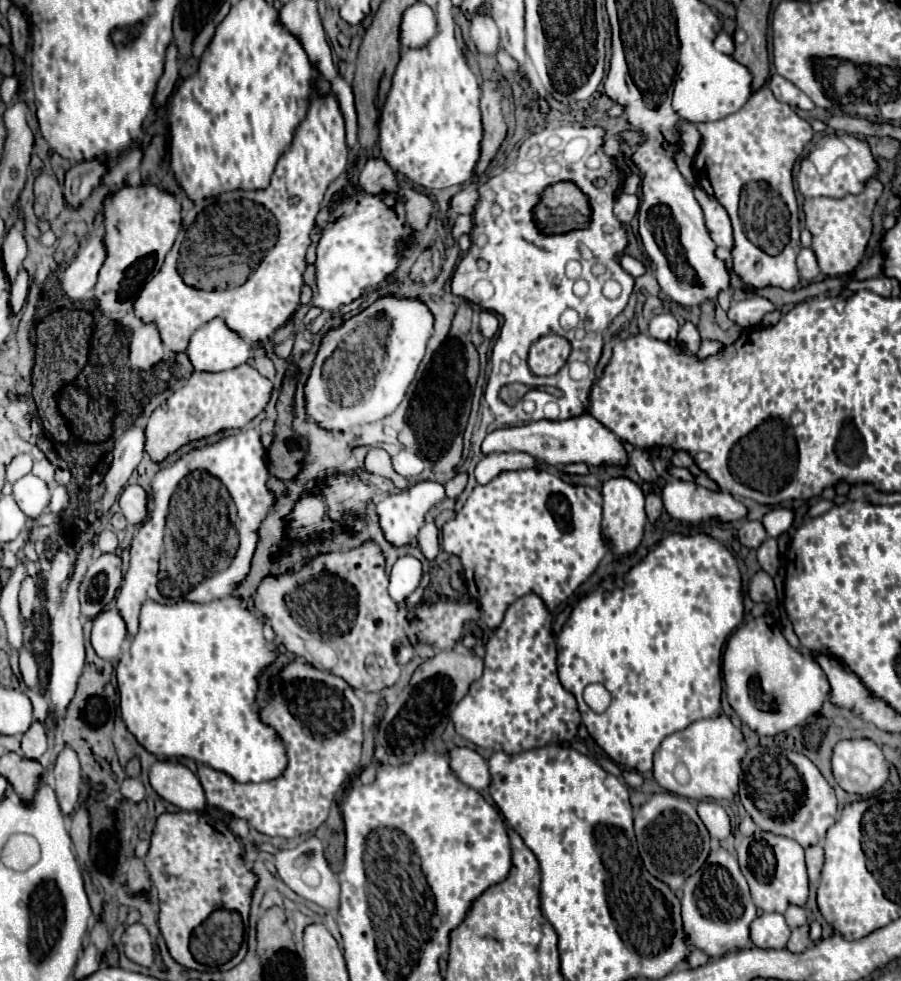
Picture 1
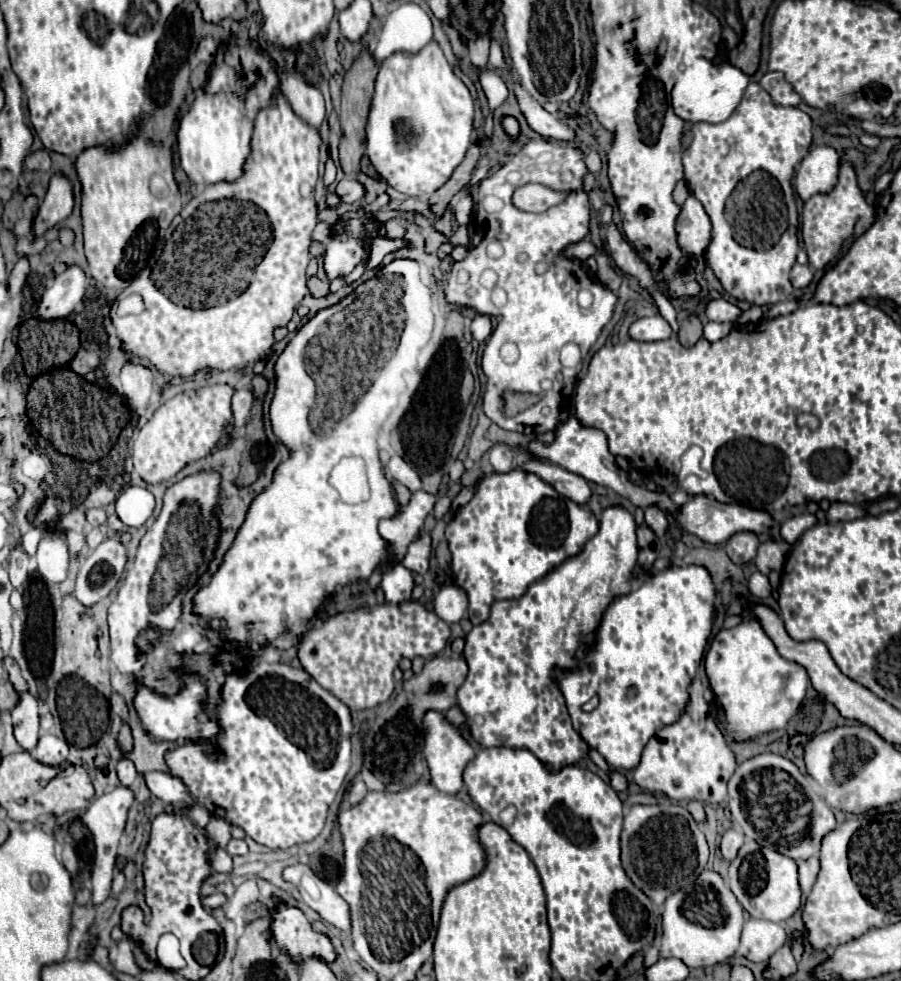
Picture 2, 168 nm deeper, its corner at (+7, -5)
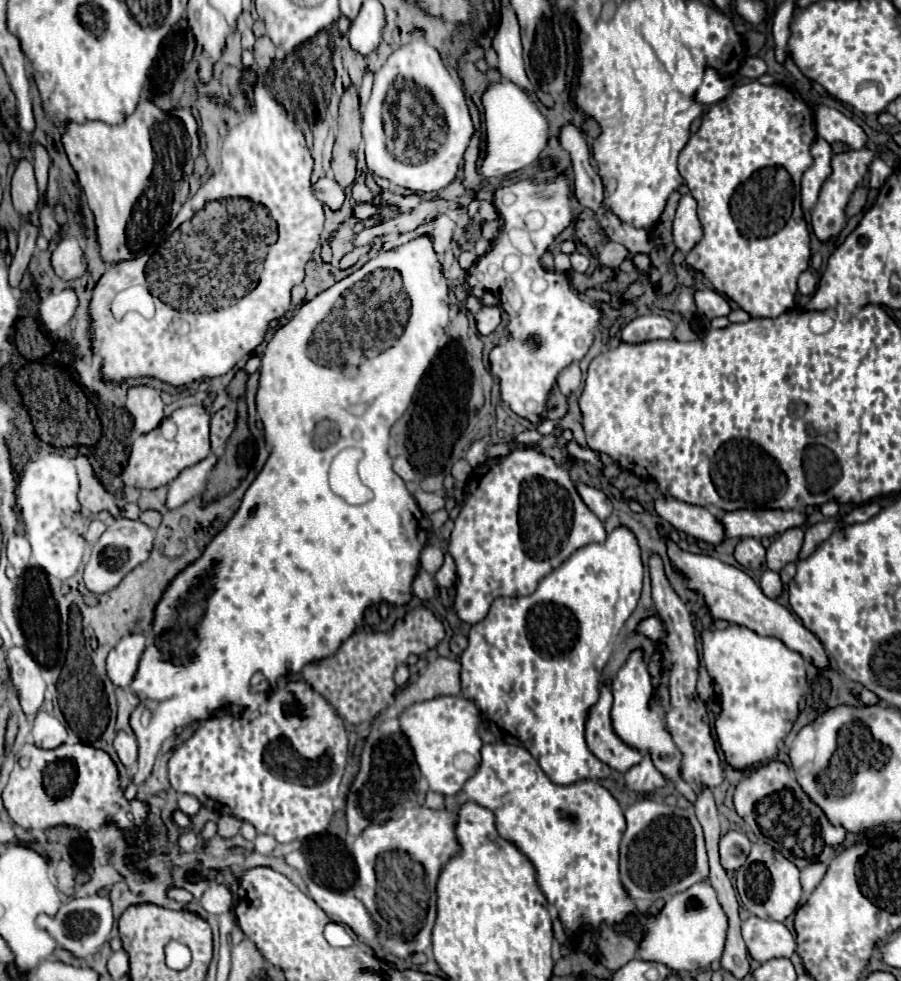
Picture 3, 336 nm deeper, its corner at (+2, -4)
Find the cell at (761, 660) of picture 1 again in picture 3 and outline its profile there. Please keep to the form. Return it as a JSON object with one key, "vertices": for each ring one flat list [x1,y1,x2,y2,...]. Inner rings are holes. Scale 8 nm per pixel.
{"vertices":[[742,625,704,631,702,647,704,665,720,687,722,713,716,719,716,735,726,759,736,769,776,759,796,721,798,705,808,685,804,659,780,639,762,637]]}

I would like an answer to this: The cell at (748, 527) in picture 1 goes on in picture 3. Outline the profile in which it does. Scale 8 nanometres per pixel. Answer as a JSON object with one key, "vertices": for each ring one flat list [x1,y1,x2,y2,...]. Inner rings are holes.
{"vertices":[[742,539,734,549,734,559,746,569,758,569,764,563,766,549,758,539]]}

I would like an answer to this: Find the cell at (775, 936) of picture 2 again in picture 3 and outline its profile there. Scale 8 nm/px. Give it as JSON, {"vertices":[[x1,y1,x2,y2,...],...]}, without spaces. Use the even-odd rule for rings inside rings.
{"vertices":[[750,915,742,923,742,937,748,947,748,953,758,963,764,963,774,957,792,957,796,943,792,933,784,923,772,919,760,919]]}

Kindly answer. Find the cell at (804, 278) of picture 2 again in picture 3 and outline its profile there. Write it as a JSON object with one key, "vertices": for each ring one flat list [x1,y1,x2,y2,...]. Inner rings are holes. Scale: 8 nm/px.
{"vertices":[[804,271,804,273,798,277,798,291,800,291,804,297,808,297,808,295,814,293,814,289,816,289,816,277,814,277,810,271]]}

